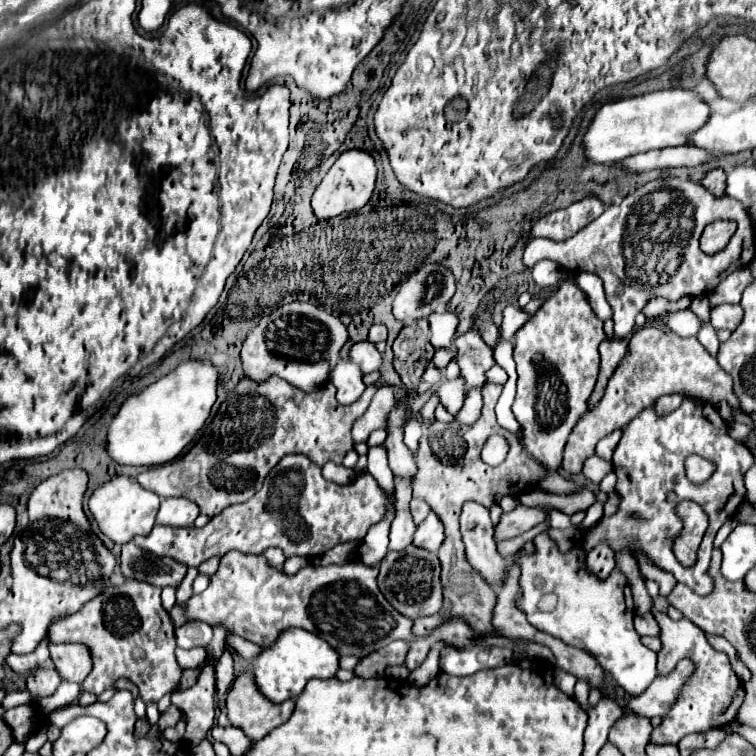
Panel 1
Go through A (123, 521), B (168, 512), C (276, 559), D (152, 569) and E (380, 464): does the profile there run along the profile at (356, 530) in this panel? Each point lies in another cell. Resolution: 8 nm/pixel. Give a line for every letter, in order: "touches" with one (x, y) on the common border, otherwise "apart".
A: touches (144, 534)
B: touches (173, 526)
C: touches (277, 548)
D: touches (159, 556)
E: touches (379, 483)

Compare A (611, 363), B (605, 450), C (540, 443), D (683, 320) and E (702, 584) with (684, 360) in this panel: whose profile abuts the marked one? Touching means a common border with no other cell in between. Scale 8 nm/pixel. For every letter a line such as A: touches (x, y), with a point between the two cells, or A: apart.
A: touches (611, 375)
B: touches (603, 438)
C: touches (569, 435)
D: touches (674, 332)
E: touches (637, 415)

